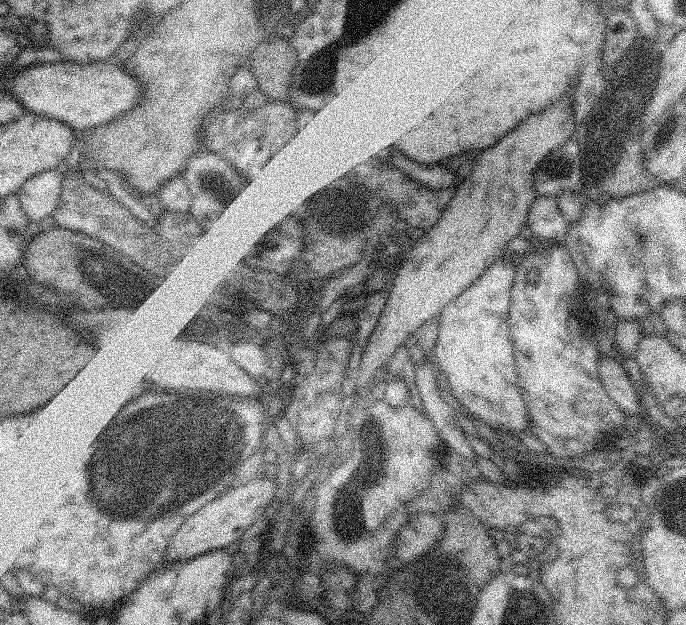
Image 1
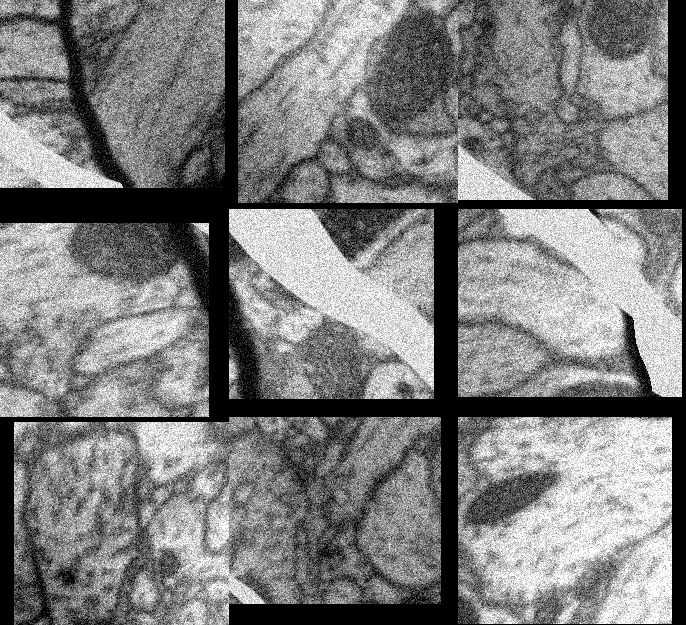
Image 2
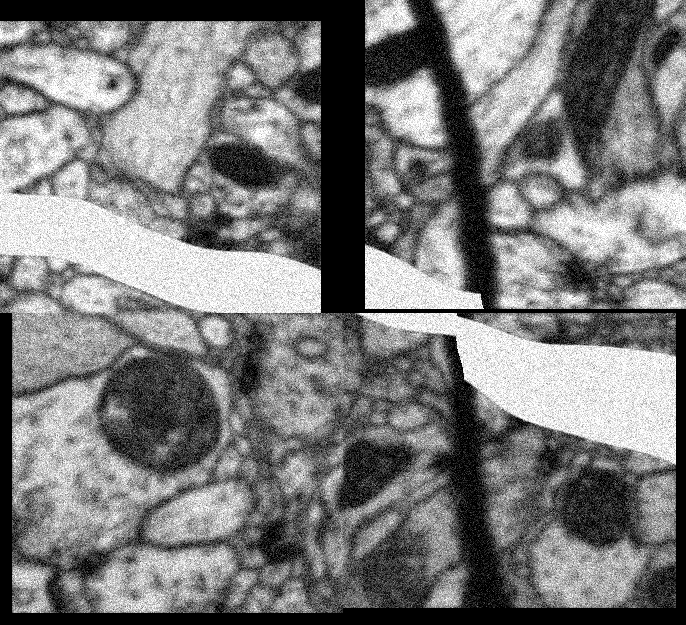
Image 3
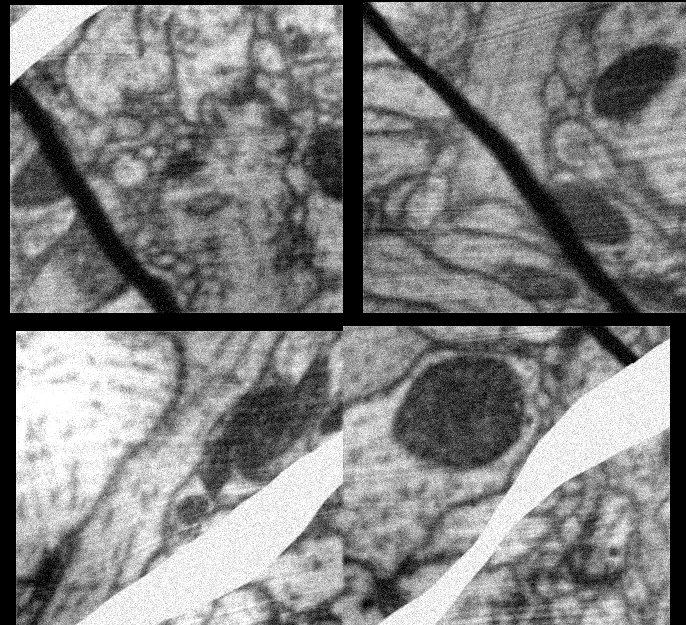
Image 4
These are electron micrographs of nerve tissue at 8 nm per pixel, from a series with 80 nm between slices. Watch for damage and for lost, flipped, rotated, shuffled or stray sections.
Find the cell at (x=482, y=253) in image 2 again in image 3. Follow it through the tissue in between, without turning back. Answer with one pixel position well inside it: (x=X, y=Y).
(x=148, y=320)

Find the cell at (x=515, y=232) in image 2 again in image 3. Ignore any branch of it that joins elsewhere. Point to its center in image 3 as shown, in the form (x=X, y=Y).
(x=70, y=188)

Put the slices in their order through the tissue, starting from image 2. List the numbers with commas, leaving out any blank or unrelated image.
2, 4, 3, 1

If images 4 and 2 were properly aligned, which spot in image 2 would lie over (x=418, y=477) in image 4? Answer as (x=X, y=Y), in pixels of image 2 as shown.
(x=84, y=297)

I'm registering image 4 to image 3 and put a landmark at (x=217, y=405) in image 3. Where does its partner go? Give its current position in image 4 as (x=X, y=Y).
(x=524, y=396)

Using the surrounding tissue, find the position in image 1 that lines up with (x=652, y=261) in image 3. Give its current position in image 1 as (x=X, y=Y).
(x=647, y=292)

